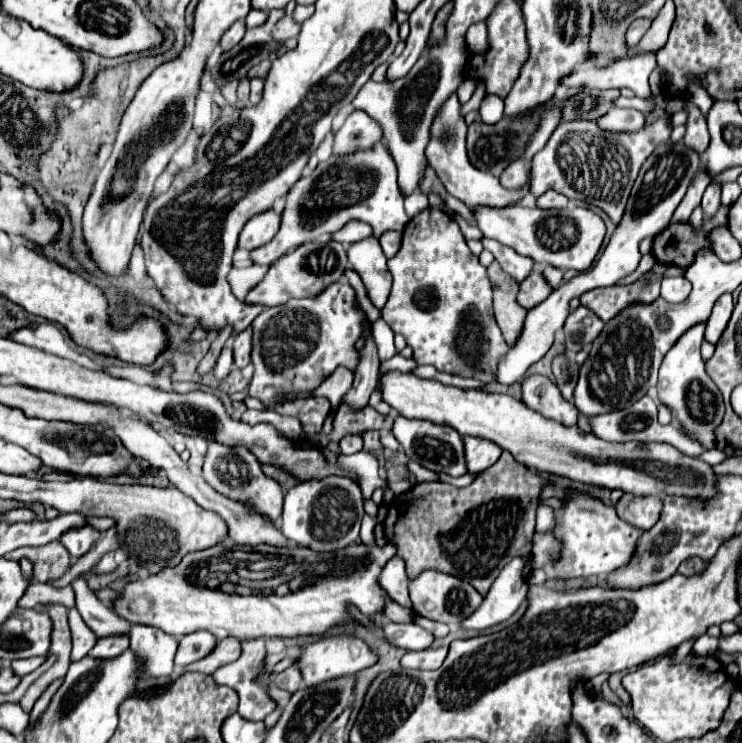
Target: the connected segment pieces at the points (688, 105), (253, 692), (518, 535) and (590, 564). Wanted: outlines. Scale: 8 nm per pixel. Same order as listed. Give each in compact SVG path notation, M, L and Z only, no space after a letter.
M674 99L674 103L668 103L666 109L670 109L670 111L686 111L688 113L684 145L698 151L698 153L706 151L706 147L710 143L710 135L708 135L706 117L702 115L702 111L690 99L684 99L684 101Z
M250 639L250 641L242 641L242 657L230 665L220 667L218 671L214 671L214 681L220 685L228 685L232 687L238 697L240 697L240 707L238 713L248 719L248 721L264 721L266 715L270 715L276 709L276 701L268 695L268 687L274 679L274 671L272 667L264 665L266 659L266 641L264 639Z
M508 451L500 455L500 459L478 473L476 479L462 489L450 487L446 483L416 483L410 491L398 495L384 519L384 535L388 543L396 545L398 557L406 561L408 579L416 579L426 569L436 569L460 579L466 579L480 595L492 587L494 579L510 563L514 557L528 557L530 543L534 537L534 517L538 507L538 491L544 485L544 479L518 463Z
M564 489L562 511L556 515L554 537L560 541L560 559L554 563L554 575L558 579L572 577L600 577L626 565L636 549L638 529L622 521L614 507L604 505L594 495L580 489Z

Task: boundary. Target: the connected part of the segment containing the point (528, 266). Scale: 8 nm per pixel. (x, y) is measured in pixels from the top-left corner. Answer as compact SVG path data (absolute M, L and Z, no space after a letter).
M484 237L482 245L484 245L484 249L488 249L496 257L500 267L508 275L512 275L516 281L522 281L534 269L534 261L532 259L526 259L524 255L518 255L514 249L506 247L506 245L502 245L502 243L494 241L494 239L486 239Z

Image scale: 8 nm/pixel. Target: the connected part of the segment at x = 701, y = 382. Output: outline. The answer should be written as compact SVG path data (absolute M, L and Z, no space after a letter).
M696 323L678 339L678 343L668 351L662 361L660 377L658 377L658 399L660 403L668 405L674 413L678 423L692 433L692 439L698 439L706 449L714 447L714 427L720 425L724 417L724 403L722 393L714 385L714 381L704 371L704 361L700 357L700 345L704 339L706 323Z

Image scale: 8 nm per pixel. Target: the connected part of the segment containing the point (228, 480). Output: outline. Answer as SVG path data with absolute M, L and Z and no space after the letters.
M208 439L208 451L204 457L204 479L228 499L250 501L258 509L258 513L270 515L272 521L278 521L282 515L284 491L278 483L274 483L274 479L266 477L260 471L260 463L258 459L254 459L254 455L250 455L248 447L226 447L224 443L214 443L214 439Z

